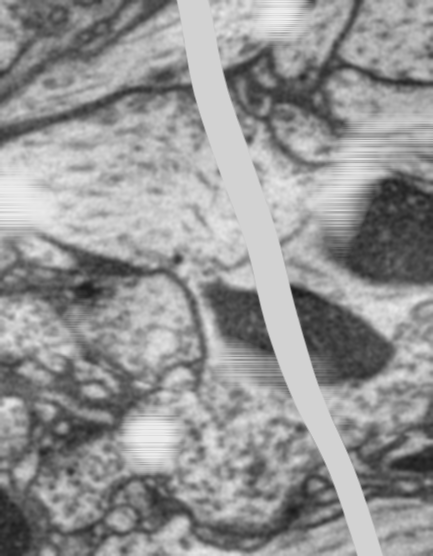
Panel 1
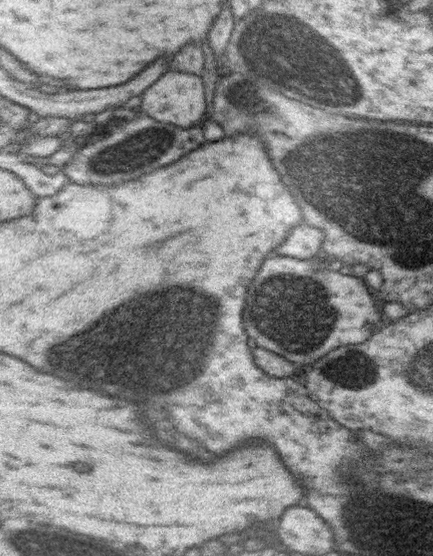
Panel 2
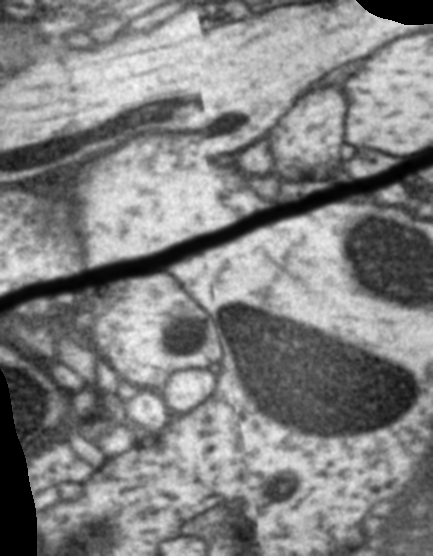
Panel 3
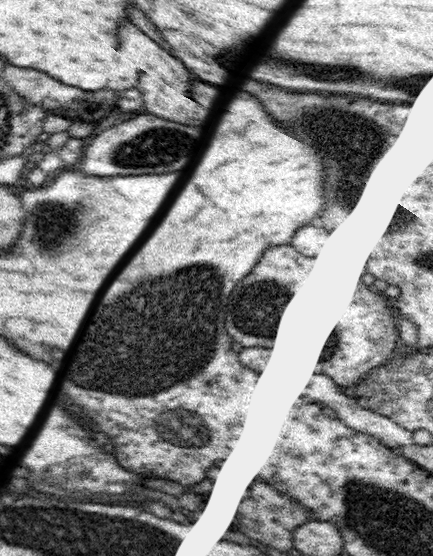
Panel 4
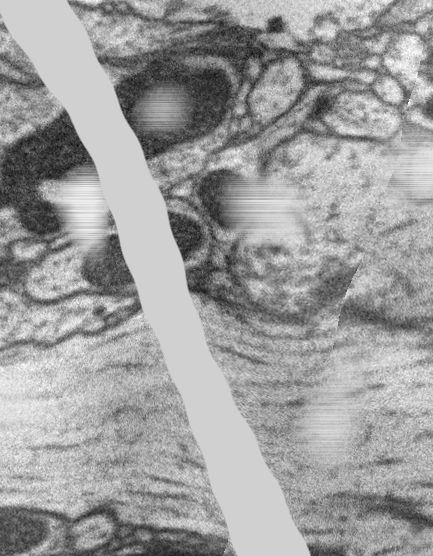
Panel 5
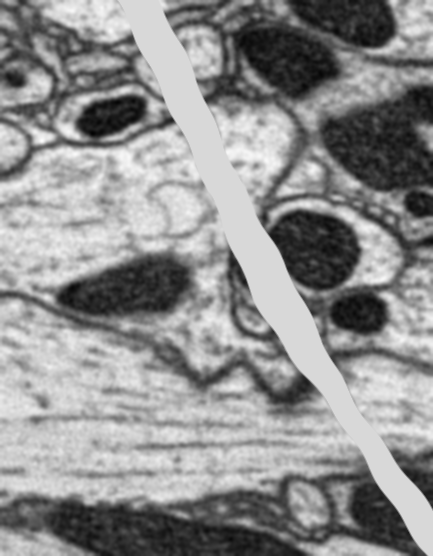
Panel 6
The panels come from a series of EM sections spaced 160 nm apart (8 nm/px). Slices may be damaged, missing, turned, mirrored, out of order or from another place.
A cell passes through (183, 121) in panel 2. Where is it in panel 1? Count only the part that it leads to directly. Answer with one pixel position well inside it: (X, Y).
(297, 57)

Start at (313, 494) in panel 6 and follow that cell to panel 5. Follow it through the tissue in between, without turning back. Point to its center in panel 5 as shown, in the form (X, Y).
(90, 533)

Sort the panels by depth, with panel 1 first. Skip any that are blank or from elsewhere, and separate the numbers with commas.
1, 3, 4, 2, 6, 5

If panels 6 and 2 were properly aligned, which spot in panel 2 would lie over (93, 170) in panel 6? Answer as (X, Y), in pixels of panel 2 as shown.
(101, 213)

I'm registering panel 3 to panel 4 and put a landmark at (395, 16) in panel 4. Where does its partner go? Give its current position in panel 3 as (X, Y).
(15, 88)

